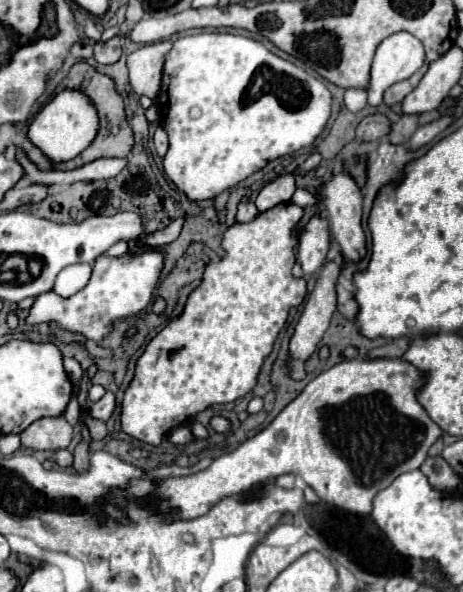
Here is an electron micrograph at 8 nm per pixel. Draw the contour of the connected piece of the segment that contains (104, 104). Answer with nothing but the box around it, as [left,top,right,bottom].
[62,61,134,165]

